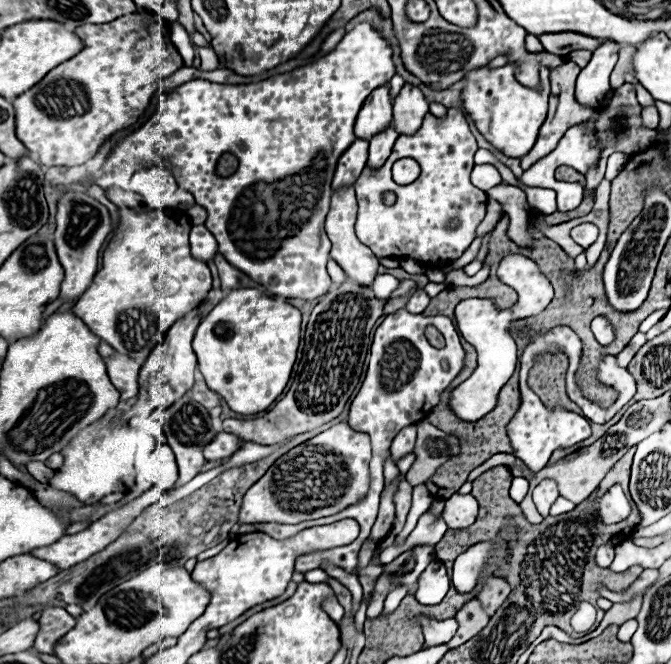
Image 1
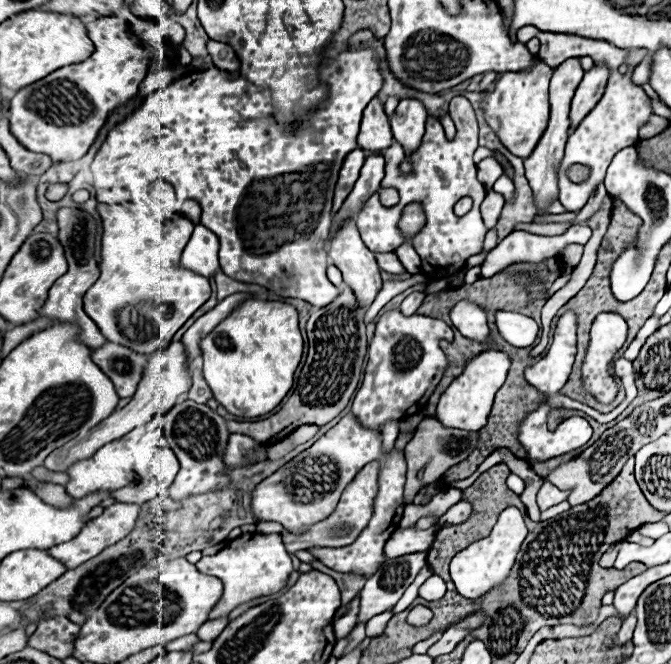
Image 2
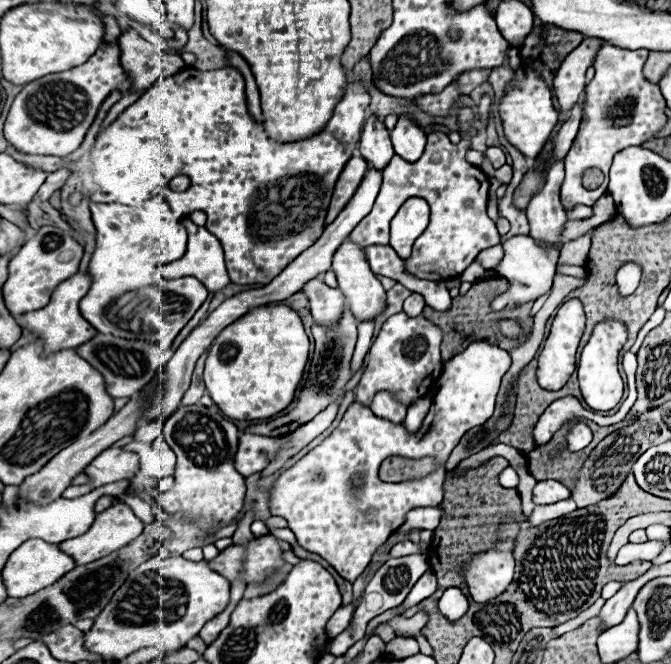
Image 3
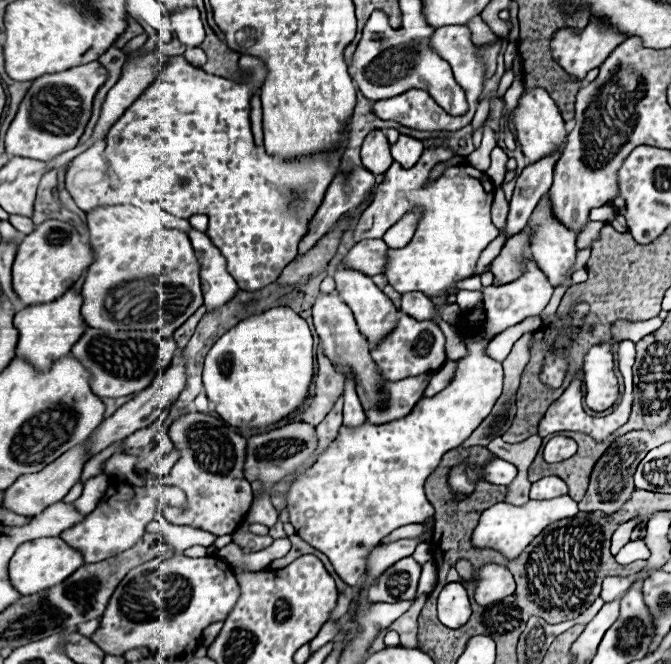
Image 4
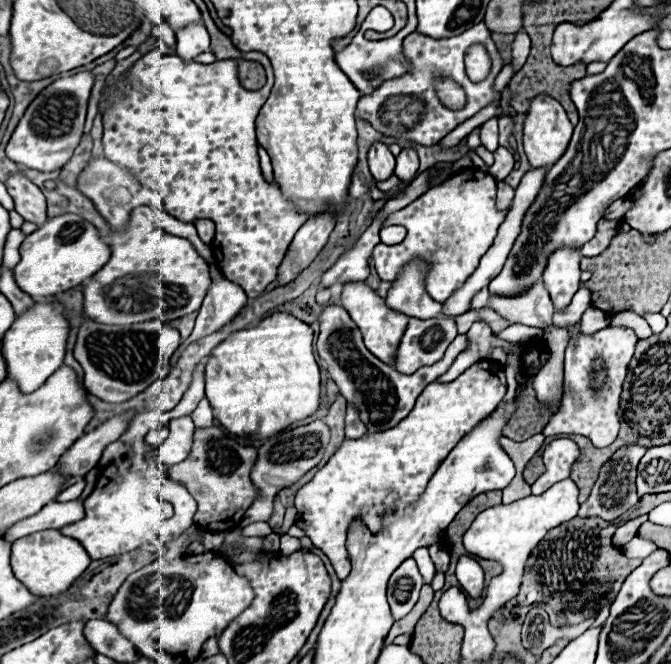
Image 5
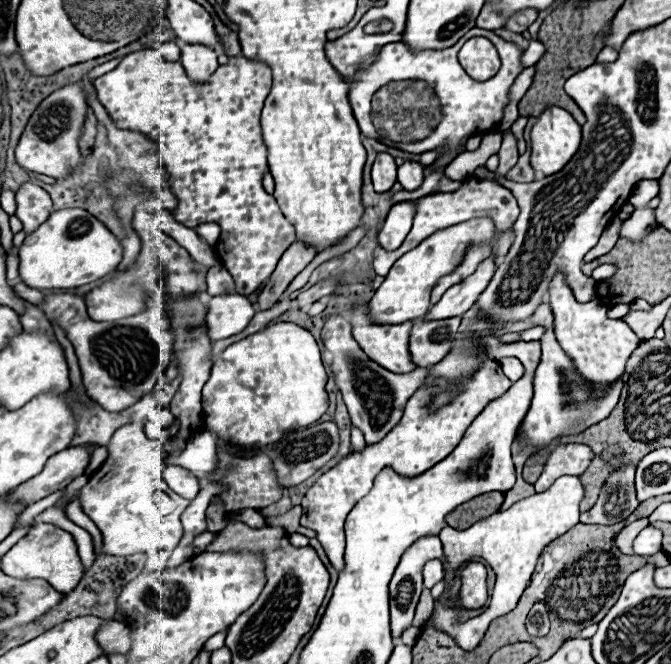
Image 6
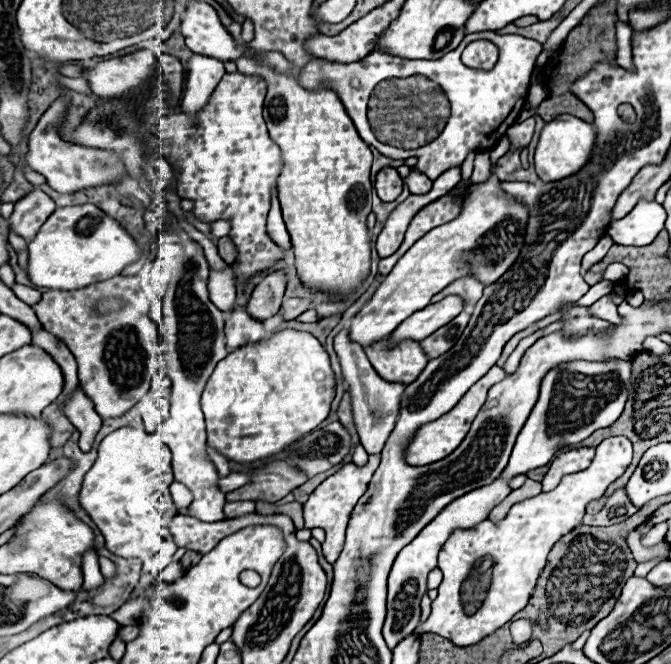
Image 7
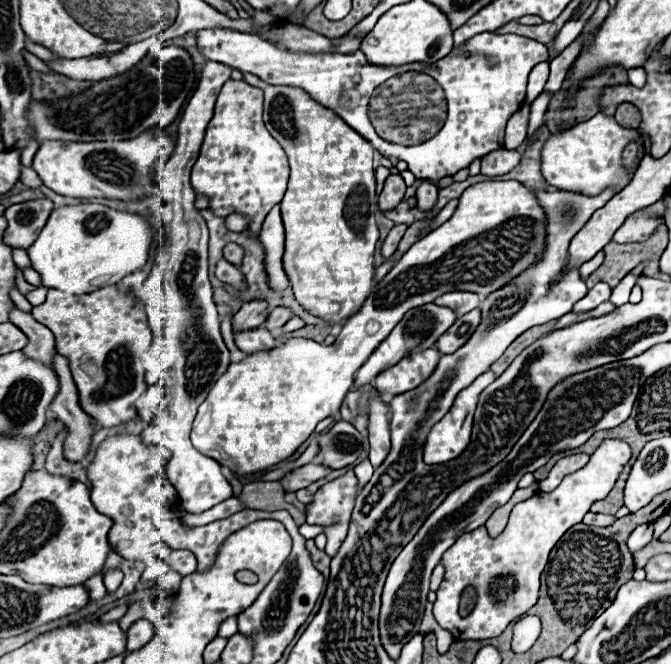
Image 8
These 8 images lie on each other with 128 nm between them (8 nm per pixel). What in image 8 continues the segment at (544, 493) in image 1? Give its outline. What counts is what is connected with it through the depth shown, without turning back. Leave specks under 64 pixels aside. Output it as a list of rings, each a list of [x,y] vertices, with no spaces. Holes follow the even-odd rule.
[[[574,454],[574,456],[566,456],[566,458],[558,460],[556,466],[550,470],[548,478],[544,478],[544,480],[538,482],[540,490],[542,490],[542,492],[552,492],[552,490],[562,482],[564,476],[568,476],[568,474],[584,468],[586,462],[588,462],[588,458],[590,458],[588,454]]]

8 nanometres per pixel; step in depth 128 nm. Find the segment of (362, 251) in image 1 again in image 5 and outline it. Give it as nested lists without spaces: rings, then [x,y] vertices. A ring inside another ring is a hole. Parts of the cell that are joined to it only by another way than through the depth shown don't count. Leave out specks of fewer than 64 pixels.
[[[348,282],[344,284],[342,290],[342,306],[348,310],[348,314],[352,316],[352,320],[356,322],[356,326],[362,332],[364,344],[366,348],[384,364],[394,364],[396,358],[396,350],[398,344],[402,340],[402,334],[408,326],[408,316],[400,316],[398,312],[392,312],[386,304],[384,298],[380,298],[372,288],[368,288],[364,282]]]

